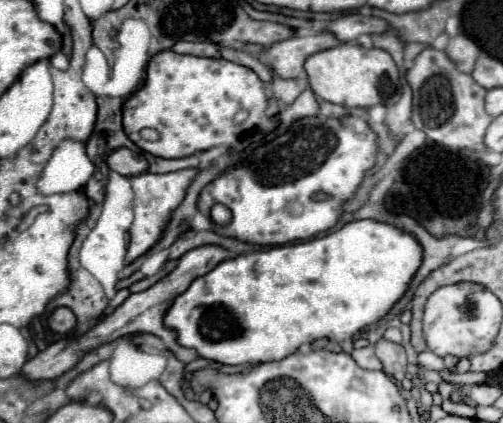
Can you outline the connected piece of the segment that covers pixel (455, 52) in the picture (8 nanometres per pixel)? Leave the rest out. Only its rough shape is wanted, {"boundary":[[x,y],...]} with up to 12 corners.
{"boundary":[[452,37],[446,53],[458,71],[472,73],[480,47],[470,37]]}

